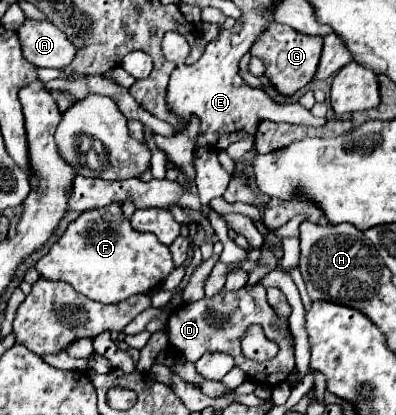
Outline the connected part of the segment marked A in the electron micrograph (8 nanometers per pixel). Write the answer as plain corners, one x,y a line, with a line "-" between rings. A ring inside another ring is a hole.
25,20
19,28
23,56
33,66
65,68
75,60
73,42
51,22

